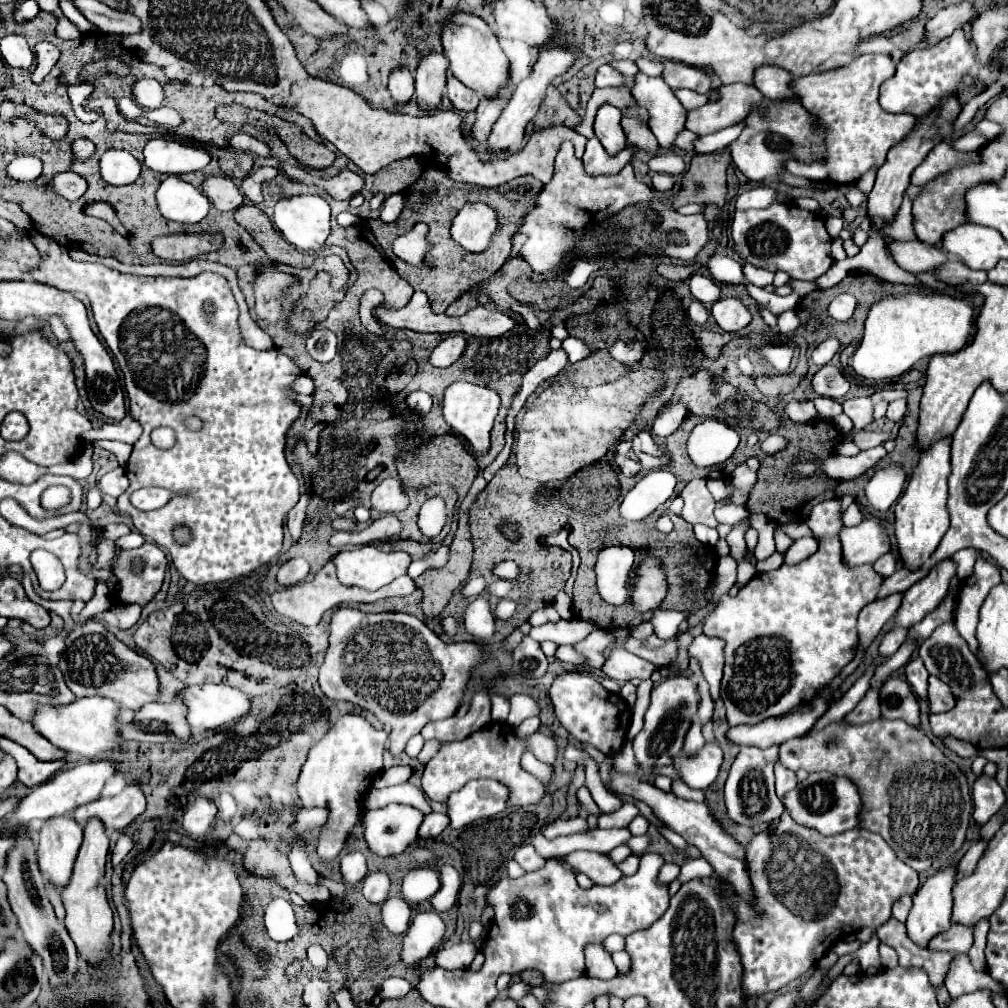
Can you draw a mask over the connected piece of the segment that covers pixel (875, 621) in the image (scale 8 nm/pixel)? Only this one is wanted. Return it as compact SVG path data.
M902 593L888 595L886 599L876 599L868 603L860 615L858 615L858 635L860 635L860 645L858 647L868 647L878 631L884 627L886 621L890 621L900 607Z

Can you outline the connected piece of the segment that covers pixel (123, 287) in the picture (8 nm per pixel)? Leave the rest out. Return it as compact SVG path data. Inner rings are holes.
M36 231L30 233L30 241L36 245L40 257L42 257L42 263L38 267L32 267L30 271L26 271L26 275L32 279L32 281L40 281L40 283L46 283L46 285L52 285L56 287L56 283L66 283L64 287L58 285L60 289L64 291L74 291L74 293L86 293L90 303L92 303L92 311L94 311L94 319L98 323L98 329L102 333L102 337L106 339L110 351L114 353L114 359L118 361L118 367L122 369L124 373L124 385L126 385L126 393L130 397L130 405L132 405L132 411L130 415L144 427L144 433L142 437L134 443L134 451L130 455L130 461L126 465L126 475L130 479L130 487L118 497L118 511L120 513L128 513L132 517L132 523L134 527L148 539L152 539L158 547L166 549L172 557L172 563L176 567L176 571L186 579L186 581L192 581L196 585L206 585L206 583L218 583L218 581L226 581L226 579L236 579L236 577L246 577L250 575L252 571L256 571L260 565L268 563L270 559L274 559L280 549L282 549L282 519L284 515L298 503L300 499L300 483L296 479L296 475L290 471L288 463L286 463L286 457L284 457L284 445L286 445L286 431L288 427L292 425L292 421L300 415L300 405L294 403L288 393L292 391L290 389L290 383L300 375L300 369L292 363L292 359L288 359L284 353L280 351L256 351L252 347L246 347L242 335L240 335L240 327L238 327L238 305L234 301L234 295L226 283L224 277L216 275L216 273L202 273L202 275L196 275L196 277L190 277L190 279L164 279L164 277L156 277L156 279L148 279L148 277L136 277L136 275L124 275L124 273L118 273L114 269L108 269L104 265L96 265L96 263L80 263L80 261L74 261L68 257L68 251L66 247L58 245L54 239L46 237L46 235L40 235ZM206 303L212 303L214 307L214 313L212 317L206 317L206 311L204 311L204 305ZM186 415L198 415L202 417L204 421L204 427L202 431L198 433L192 433L184 427L184 417ZM158 427L170 427L176 431L176 443L174 447L170 449L158 449L154 447L154 443L150 441L150 433ZM140 487L166 487L170 491L180 491L182 495L176 495L172 497L172 501L168 505L164 505L162 509L156 509L156 511L140 511L136 507L132 507L130 503L130 493L140 489ZM174 525L188 525L194 533L194 539L188 543L188 545L176 545L176 541L172 539L172 527Z

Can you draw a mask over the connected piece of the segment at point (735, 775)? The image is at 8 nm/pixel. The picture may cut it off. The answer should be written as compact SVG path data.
M740 747L736 755L726 787L724 801L732 821L740 825L752 825L752 821L774 821L782 813L782 803L774 793L774 765L778 761L778 747L758 749L758 747Z

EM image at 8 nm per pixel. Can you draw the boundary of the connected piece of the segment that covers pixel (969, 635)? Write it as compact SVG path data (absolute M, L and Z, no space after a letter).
M978 557L974 565L974 573L964 581L960 581L956 595L958 607L956 607L954 623L972 653L978 653L978 639L976 639L978 609L982 607L990 587L998 583L1000 583L1000 569L984 557Z

